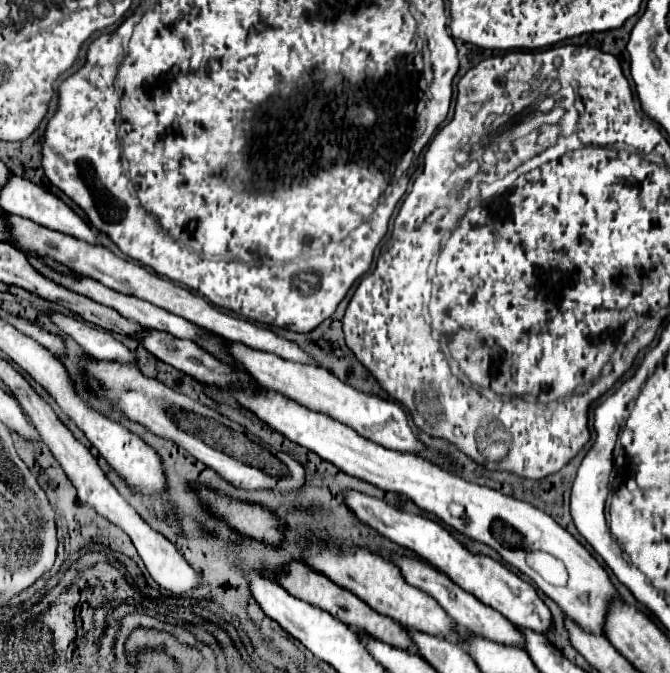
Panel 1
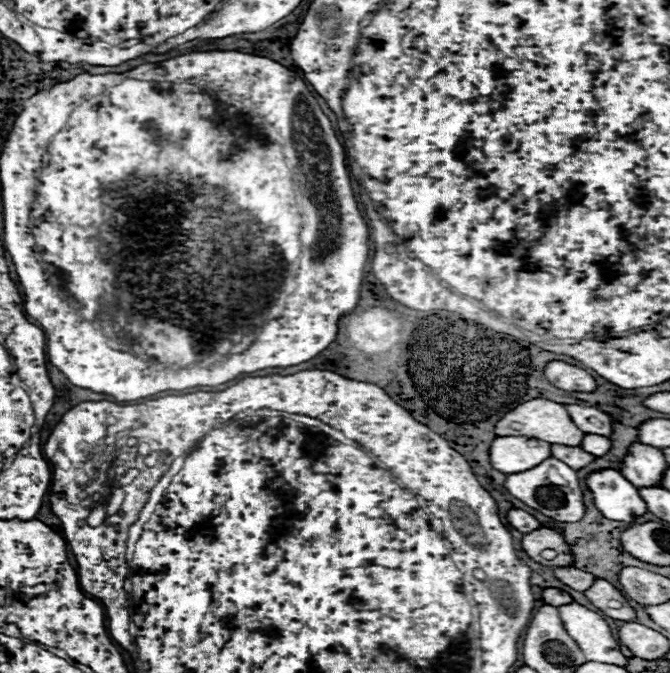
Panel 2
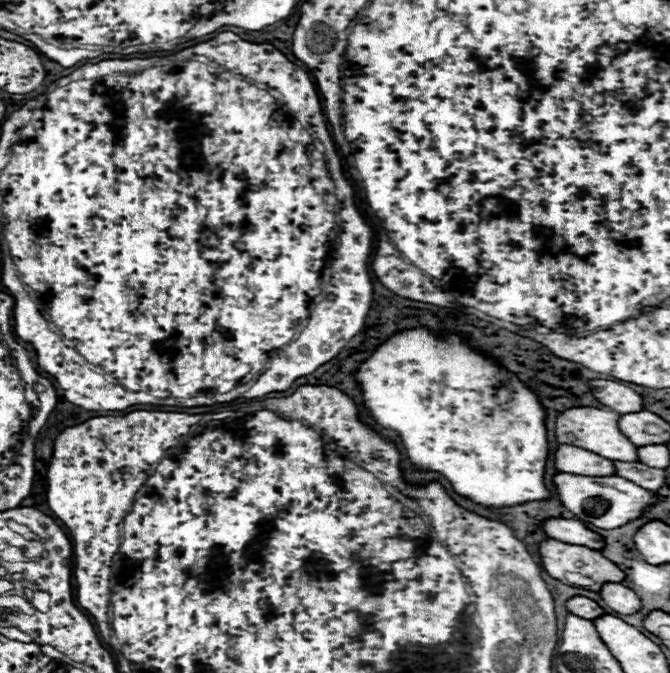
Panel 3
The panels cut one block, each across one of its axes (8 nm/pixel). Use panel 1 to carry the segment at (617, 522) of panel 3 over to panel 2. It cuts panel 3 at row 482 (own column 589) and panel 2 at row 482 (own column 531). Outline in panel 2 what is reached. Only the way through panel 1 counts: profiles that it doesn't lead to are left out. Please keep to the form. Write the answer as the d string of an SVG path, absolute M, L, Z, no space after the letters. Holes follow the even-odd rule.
M546 458L546 462L540 462L538 466L526 470L526 472L518 472L518 474L510 474L504 482L504 488L518 498L520 502L524 502L526 506L542 512L544 516L558 520L558 522L578 522L584 516L584 502L582 502L582 490L578 484L578 476L576 470L572 470L570 466L566 466L564 462L556 460L556 458ZM556 468L558 474L566 480L566 486L556 486L550 482L548 478L548 470Z

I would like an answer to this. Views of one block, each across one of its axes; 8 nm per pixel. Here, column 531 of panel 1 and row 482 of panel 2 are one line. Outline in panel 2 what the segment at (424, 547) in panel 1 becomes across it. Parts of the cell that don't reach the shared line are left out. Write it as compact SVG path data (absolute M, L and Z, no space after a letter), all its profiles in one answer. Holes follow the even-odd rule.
M596 470L586 476L586 488L592 492L596 508L610 520L632 524L636 516L648 512L638 488L618 470Z

